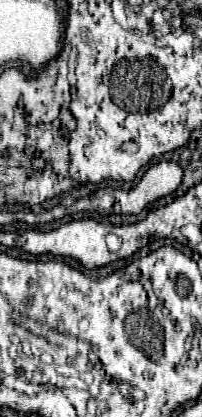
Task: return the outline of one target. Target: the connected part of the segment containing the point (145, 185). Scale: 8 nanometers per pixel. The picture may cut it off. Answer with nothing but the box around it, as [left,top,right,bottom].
[89,161,183,215]

